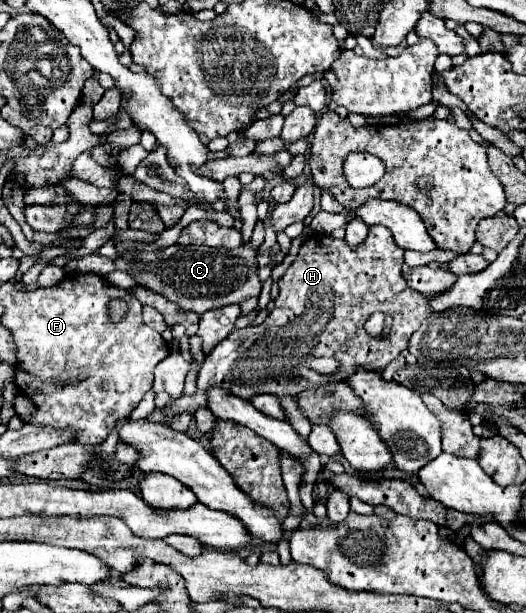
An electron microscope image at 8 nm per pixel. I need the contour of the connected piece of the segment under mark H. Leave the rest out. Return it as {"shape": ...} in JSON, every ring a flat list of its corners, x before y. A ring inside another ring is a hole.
{"shape":[[379,225,369,227,367,241,363,241,363,245,359,245,359,249,351,249,349,245,345,245,345,239,333,239,325,233,311,235,301,245,295,263,279,279,279,297,277,297,275,309,267,317,267,321,257,327,233,331,225,341,221,341,207,355,207,359,199,371,201,379,197,379,197,393,193,397,187,397,187,395,179,397,165,411,159,411,159,409,153,411,147,417,147,421,161,423,169,415,177,415,183,411,195,413,195,409,199,405,207,405,209,387,219,387,237,397,251,399,259,393,297,395,303,389,321,387,321,385,331,383,331,379,317,375,315,371,311,371,309,365,305,365,311,357,331,357,333,355,343,363,341,367,345,373,353,373,357,367,365,367,369,371,383,371,403,349,407,349,411,335,421,327,425,317,431,315,427,299,421,293,413,291,401,275,403,253,405,253,405,249,399,249,395,245,391,233],[373,313,383,313,383,315,391,317,393,325,401,325,401,327,389,327,385,341,377,341,377,337,373,337,365,331,365,321]]}

